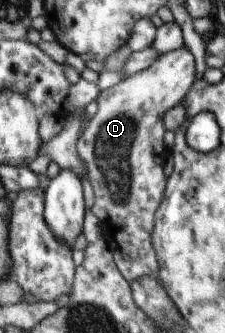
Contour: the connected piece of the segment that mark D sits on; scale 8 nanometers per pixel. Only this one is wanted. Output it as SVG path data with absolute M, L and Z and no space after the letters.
M187 47L163 53L149 68L102 90L96 100L97 114L91 118L91 122L77 139L77 152L87 168L87 178L95 194L95 203L91 211L100 220L104 232L111 241L109 248L119 272L129 282L143 276L160 281L158 258L153 248L151 234L155 228L155 212L161 206L167 184L161 157L166 147L163 140L166 132L163 116L167 110L177 106L187 96L187 92L196 81L195 75L195 59Z

